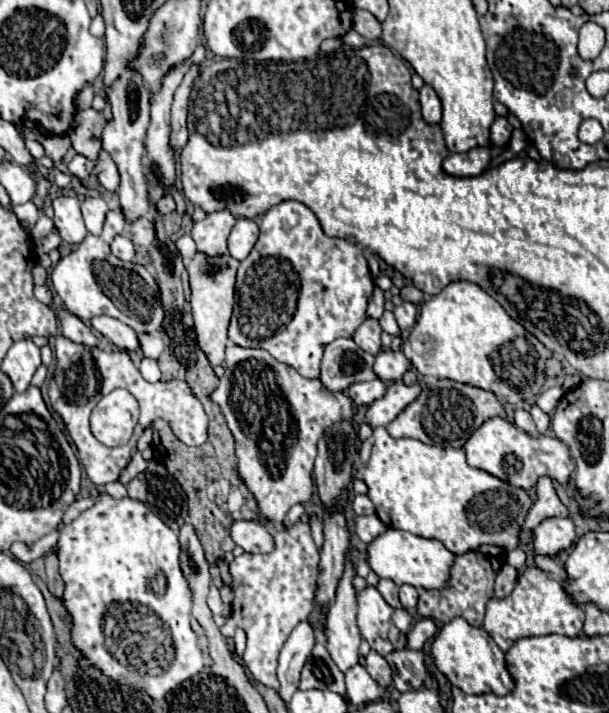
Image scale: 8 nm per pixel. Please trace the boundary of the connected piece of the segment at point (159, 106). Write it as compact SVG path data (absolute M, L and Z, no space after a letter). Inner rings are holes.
M199 46L193 56L173 66L161 80L159 90L153 96L151 106L151 126L147 130L147 158L157 166L163 184L173 184L175 180L175 154L169 150L169 110L177 86L183 82L183 76L193 64L203 62L205 48Z

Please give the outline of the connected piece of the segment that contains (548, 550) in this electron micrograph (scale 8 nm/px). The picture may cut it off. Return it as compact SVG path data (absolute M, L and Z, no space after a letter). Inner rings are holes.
M545 518L535 530L535 552L555 556L559 550L565 550L575 540L575 526L569 518Z

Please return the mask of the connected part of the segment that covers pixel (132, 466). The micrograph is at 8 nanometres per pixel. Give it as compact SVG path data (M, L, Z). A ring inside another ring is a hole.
M137 452L137 454L133 454L133 458L131 458L131 462L127 464L127 468L121 472L121 476L119 476L119 482L121 484L127 484L137 472L141 472L141 470L145 470L145 466L147 466L147 462L141 458L141 454Z

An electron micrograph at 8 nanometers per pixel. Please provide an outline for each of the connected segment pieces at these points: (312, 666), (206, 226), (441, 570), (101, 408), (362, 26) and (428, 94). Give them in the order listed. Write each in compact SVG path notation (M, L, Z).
M315 644L311 656L305 662L305 668L301 672L301 690L309 688L321 688L331 690L337 694L345 694L345 682L343 674L337 670L335 662L331 660L327 648L323 644Z
M217 210L207 214L203 220L195 222L191 238L197 244L199 252L209 256L219 256L227 252L227 238L235 226L235 216L229 210Z
M387 528L383 534L379 534L369 546L367 546L367 562L369 568L379 576L379 578L389 578L397 586L409 584L415 588L441 588L445 586L449 578L449 568L453 564L453 554L441 546L437 540L427 540L421 536L405 534L403 530Z
M113 390L91 412L91 432L105 446L129 442L139 418L137 400L127 390Z
M353 10L353 30L367 40L377 40L381 36L381 24L367 10Z
M423 86L419 90L419 102L421 102L421 114L423 114L423 120L431 126L439 124L441 122L441 100L439 96L435 94L435 90L431 86Z

